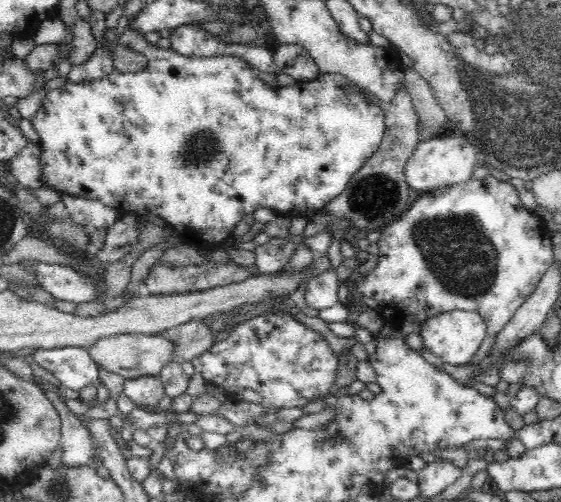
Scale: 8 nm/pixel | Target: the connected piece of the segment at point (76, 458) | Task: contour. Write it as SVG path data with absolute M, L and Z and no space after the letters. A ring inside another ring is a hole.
M43 390L43 393L46 394L46 397L52 405L54 405L54 409L58 411L60 420L61 420L61 449L64 451L62 456L62 466L64 468L78 468L81 466L88 466L94 464L94 457L97 453L96 448L94 448L94 439L87 427L82 425L79 420L80 417L74 415L72 411L68 409L68 406L61 400L60 396L54 392Z

